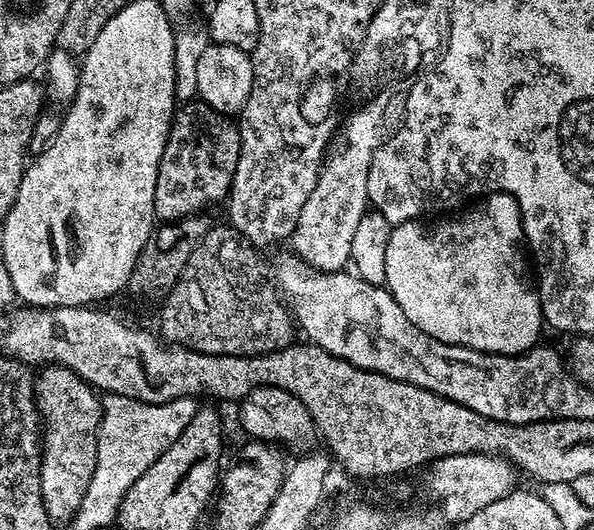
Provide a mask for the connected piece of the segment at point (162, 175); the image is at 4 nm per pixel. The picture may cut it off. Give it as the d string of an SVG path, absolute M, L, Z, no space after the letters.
M195 101L196 103L186 103L177 108L174 112L174 119L170 122L170 132L168 133L168 141L164 145L164 157L160 157L160 165L158 166L158 176L156 177L156 197L154 198L154 214L162 223L175 223L177 219L189 219L190 216L205 212L206 207L210 207L213 203L218 203L227 198L230 194L230 186L234 180L236 173L236 161L240 161L240 133L238 132L238 124L229 114L222 114L212 108L203 101Z

